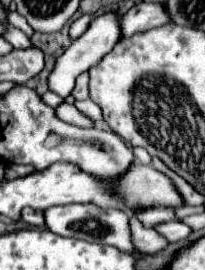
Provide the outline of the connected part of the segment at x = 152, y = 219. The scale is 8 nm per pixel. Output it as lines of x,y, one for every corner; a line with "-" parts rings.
147,207
147,209
133,209
133,213
143,227
155,227
175,219
175,207

